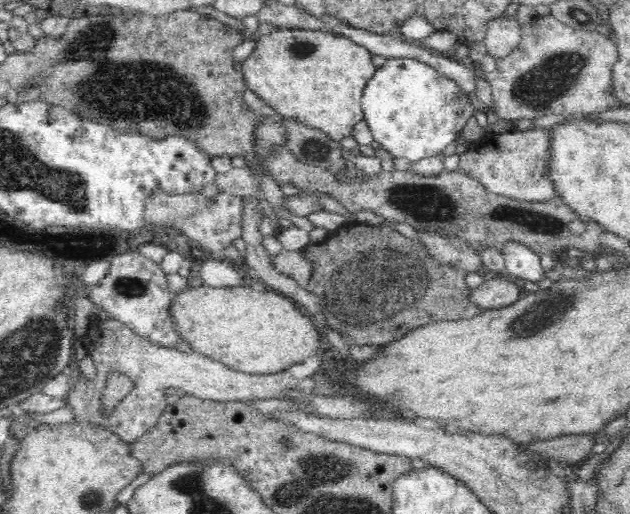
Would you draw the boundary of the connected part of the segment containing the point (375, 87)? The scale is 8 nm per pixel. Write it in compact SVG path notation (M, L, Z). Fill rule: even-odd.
M414 58L389 59L384 69L377 70L374 77L367 82L361 102L364 121L368 124L377 147L388 152L392 160L407 160L411 168L423 158L443 158L450 152L477 111L469 95L459 84L437 72L436 68Z

